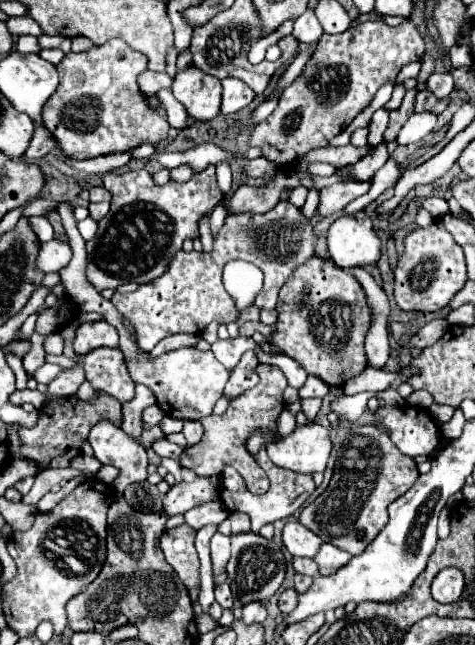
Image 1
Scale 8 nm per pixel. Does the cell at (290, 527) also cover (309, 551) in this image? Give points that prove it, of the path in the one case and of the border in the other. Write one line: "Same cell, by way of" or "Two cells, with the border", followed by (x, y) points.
Same cell, by way of (300, 538)

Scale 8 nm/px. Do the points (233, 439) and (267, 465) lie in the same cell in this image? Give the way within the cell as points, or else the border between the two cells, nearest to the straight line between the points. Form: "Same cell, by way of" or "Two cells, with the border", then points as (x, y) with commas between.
Two cells, with the border (264, 493), (267, 492), (267, 490), (269, 490), (270, 482), (267, 473), (257, 464), (257, 461), (255, 460), (254, 456)

